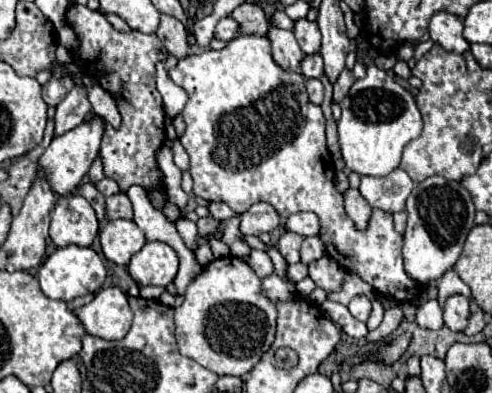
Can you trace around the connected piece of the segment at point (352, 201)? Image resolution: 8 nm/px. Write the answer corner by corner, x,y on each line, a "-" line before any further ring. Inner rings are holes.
347,189
347,193
345,193
345,211
353,219
357,229
367,227
367,221
371,217
371,205
367,205
367,201
359,193
359,189

